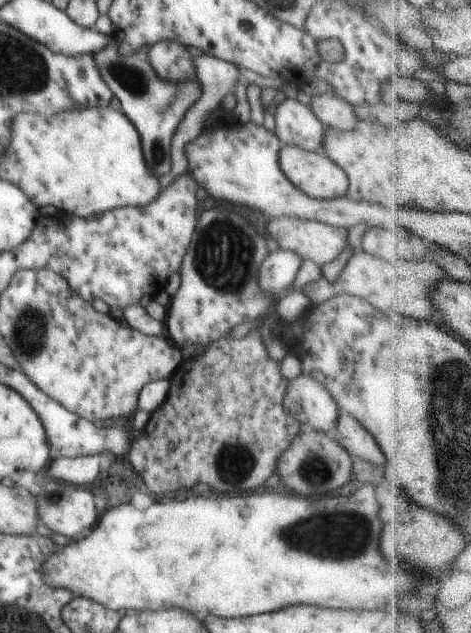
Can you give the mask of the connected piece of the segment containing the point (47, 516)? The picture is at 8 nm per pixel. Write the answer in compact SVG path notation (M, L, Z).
M59 480L45 483L41 491L34 495L39 523L49 528L52 533L59 533L70 539L77 540L87 533L91 527L95 526L97 519L99 519L97 507L95 507L95 499L93 499L91 491L93 491L93 488L74 487Z

